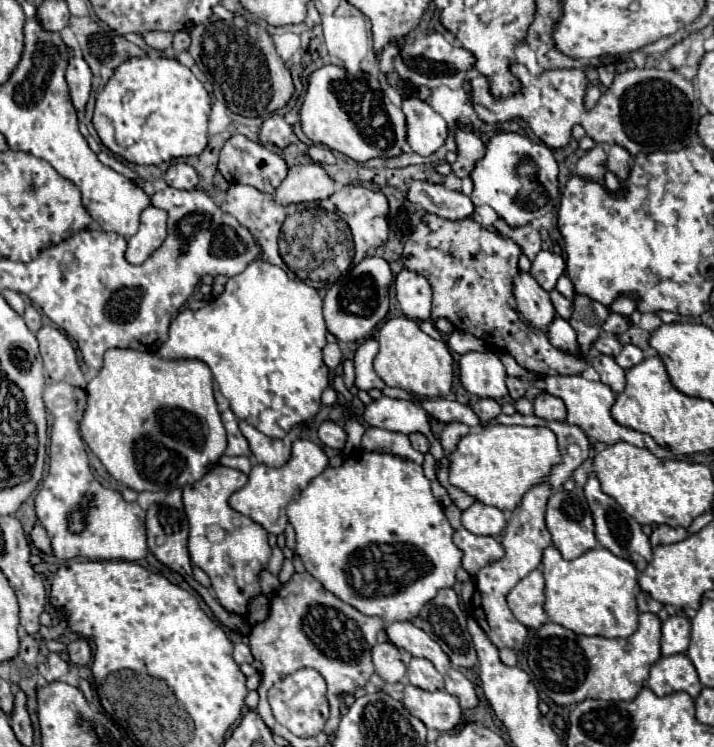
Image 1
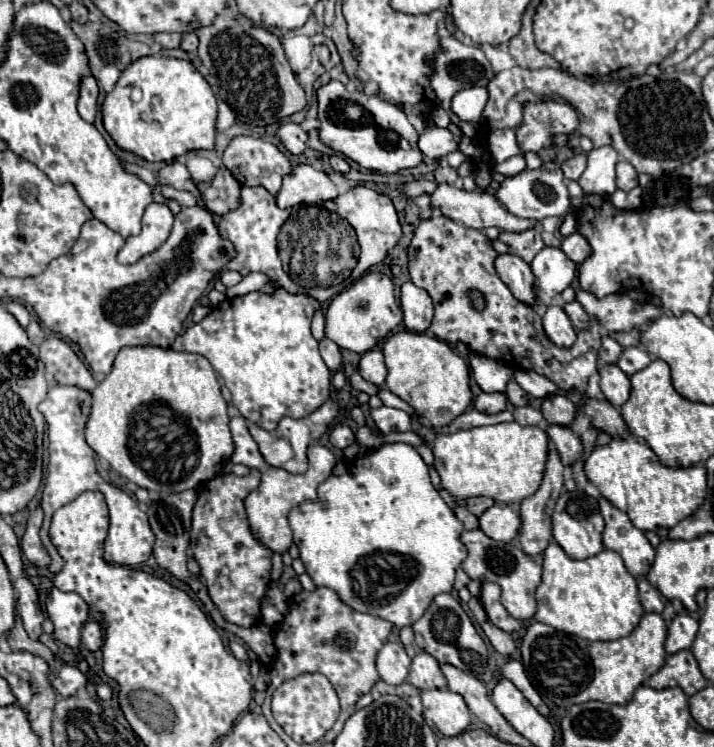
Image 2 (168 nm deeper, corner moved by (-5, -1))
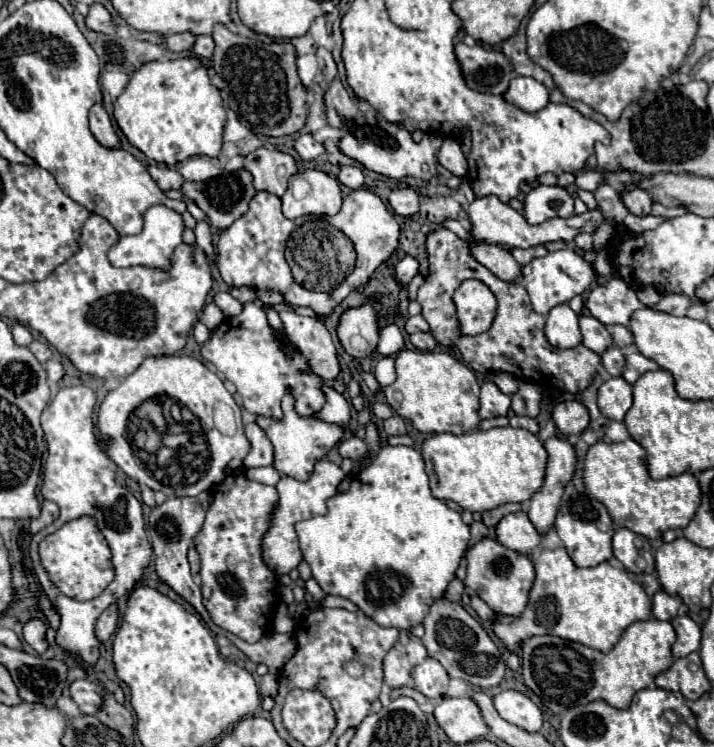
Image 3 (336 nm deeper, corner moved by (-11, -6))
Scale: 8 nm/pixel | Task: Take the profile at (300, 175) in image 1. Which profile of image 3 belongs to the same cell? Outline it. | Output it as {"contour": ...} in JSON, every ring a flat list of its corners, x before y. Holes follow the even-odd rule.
{"contour":[[305,170,301,174,295,174,289,180,289,188,283,194,283,214,287,218,299,218,305,214,335,214,341,208,341,188,339,182,331,176,327,176,321,170]]}

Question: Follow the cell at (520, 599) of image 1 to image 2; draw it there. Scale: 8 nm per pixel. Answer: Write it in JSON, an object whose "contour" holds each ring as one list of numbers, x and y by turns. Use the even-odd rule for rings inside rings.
{"contour":[[473,529,473,531,463,531,461,535,463,545,467,547,467,559,463,561,463,571,477,581,491,581,497,583,501,587,503,593,501,595,501,603,503,607,509,611,511,617,519,619,519,621,529,621,533,619,533,613,537,609,535,603,535,589,541,583,541,565,537,559,533,559,531,555,523,553,517,545,513,543,501,543,501,541,493,541,489,539,481,529]]}

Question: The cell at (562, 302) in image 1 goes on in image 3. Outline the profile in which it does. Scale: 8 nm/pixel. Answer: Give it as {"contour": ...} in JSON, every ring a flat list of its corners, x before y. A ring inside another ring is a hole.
{"contour":[[579,316,579,326,581,326,581,334,583,334,583,344,587,348,591,348,593,352,603,354,613,344,613,338,609,336,607,328,597,318]]}

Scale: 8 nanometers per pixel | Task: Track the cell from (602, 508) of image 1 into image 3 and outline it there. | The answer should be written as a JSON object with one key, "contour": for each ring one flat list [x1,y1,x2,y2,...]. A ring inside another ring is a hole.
{"contour":[[627,528,615,530,613,554,629,572,635,572,635,574,655,572,655,558,653,558,653,548,649,540]]}

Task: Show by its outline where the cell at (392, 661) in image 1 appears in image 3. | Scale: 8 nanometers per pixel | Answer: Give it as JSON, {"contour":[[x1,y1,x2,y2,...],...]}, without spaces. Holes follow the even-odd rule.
{"contour":[[391,648,383,660,383,672,385,672,385,684,391,688,411,686,411,662,403,652,397,648]]}

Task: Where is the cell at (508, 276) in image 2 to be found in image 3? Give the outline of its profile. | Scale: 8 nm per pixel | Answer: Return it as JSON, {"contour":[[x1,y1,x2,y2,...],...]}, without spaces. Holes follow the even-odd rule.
{"contour":[[479,242,471,246,471,254,477,262,481,262,485,268,489,268,497,278,507,282,519,282,521,278,521,264,511,256,509,250,503,250,495,244]]}

